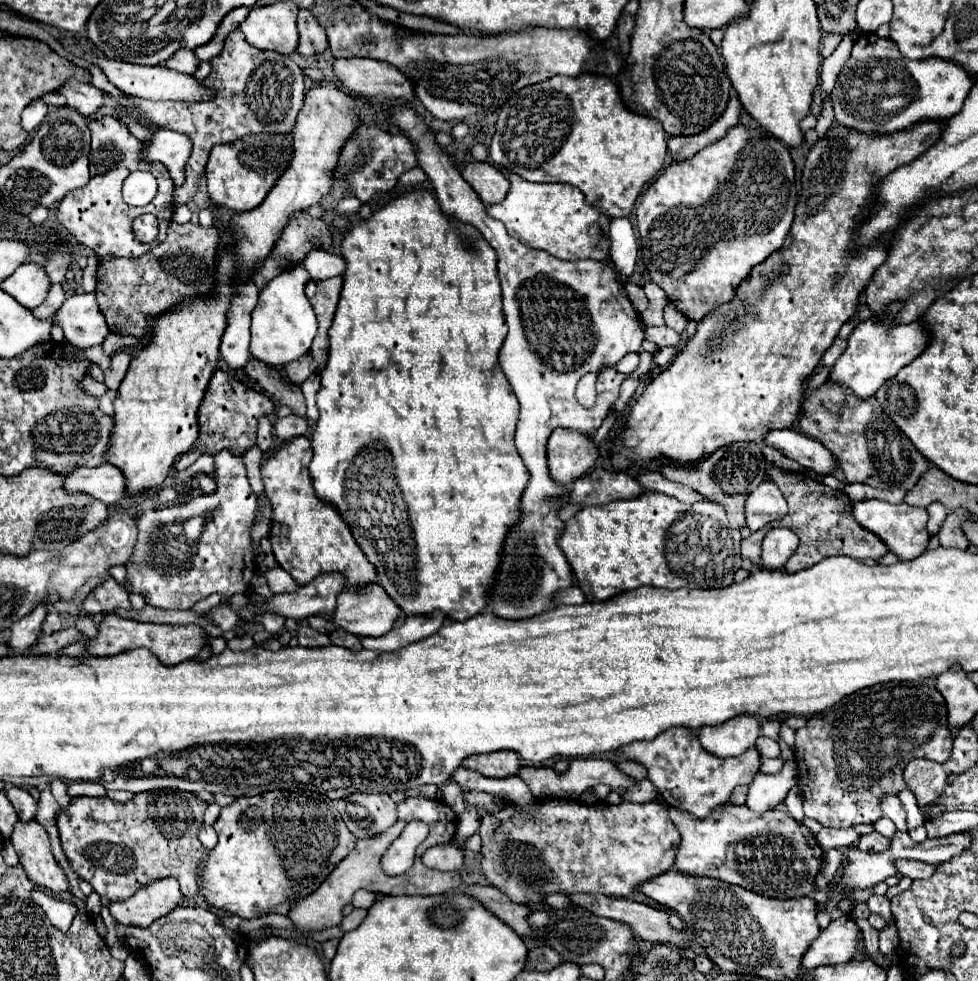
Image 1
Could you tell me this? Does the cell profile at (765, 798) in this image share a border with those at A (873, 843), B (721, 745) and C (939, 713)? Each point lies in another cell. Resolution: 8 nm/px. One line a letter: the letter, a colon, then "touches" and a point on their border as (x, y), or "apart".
A: apart
B: apart
C: touches (796, 772)

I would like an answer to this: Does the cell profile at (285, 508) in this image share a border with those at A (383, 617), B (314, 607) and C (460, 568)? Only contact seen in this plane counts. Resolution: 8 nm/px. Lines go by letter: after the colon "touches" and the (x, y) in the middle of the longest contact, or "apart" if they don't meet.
A: touches (362, 584)
B: touches (328, 572)
C: touches (339, 512)

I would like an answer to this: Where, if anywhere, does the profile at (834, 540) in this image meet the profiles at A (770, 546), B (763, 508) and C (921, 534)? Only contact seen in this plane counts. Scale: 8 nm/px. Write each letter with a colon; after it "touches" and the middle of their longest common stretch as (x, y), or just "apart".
A: touches (785, 528)
B: touches (783, 498)
C: touches (867, 528)

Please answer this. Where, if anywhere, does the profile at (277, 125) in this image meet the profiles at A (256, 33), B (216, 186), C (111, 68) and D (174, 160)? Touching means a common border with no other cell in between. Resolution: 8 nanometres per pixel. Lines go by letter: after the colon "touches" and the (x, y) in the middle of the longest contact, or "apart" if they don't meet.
A: touches (260, 48)
B: touches (239, 139)
C: touches (179, 100)
D: touches (190, 152)

